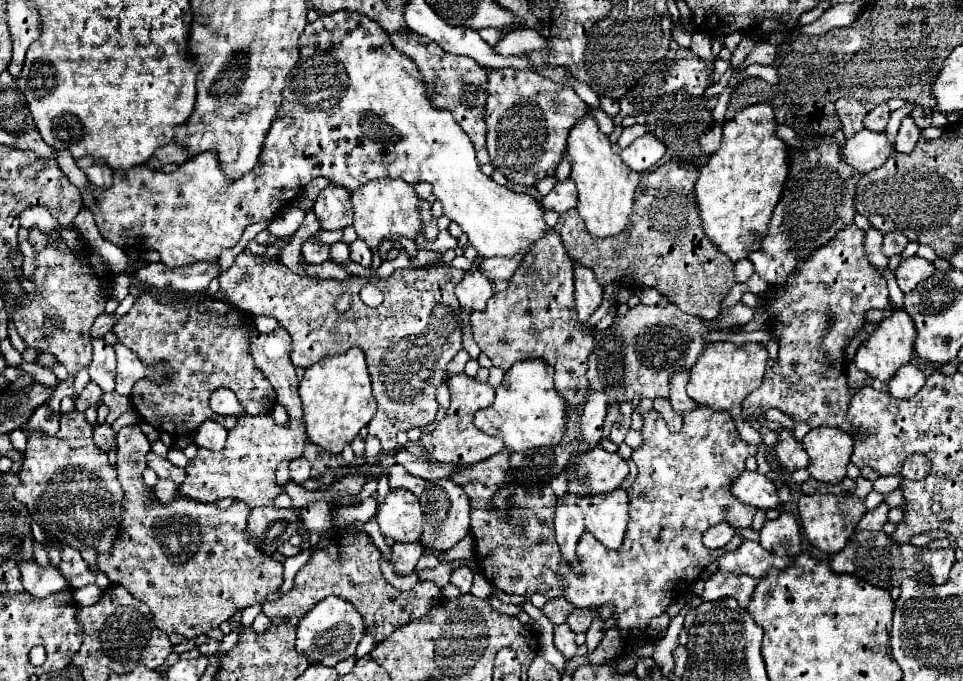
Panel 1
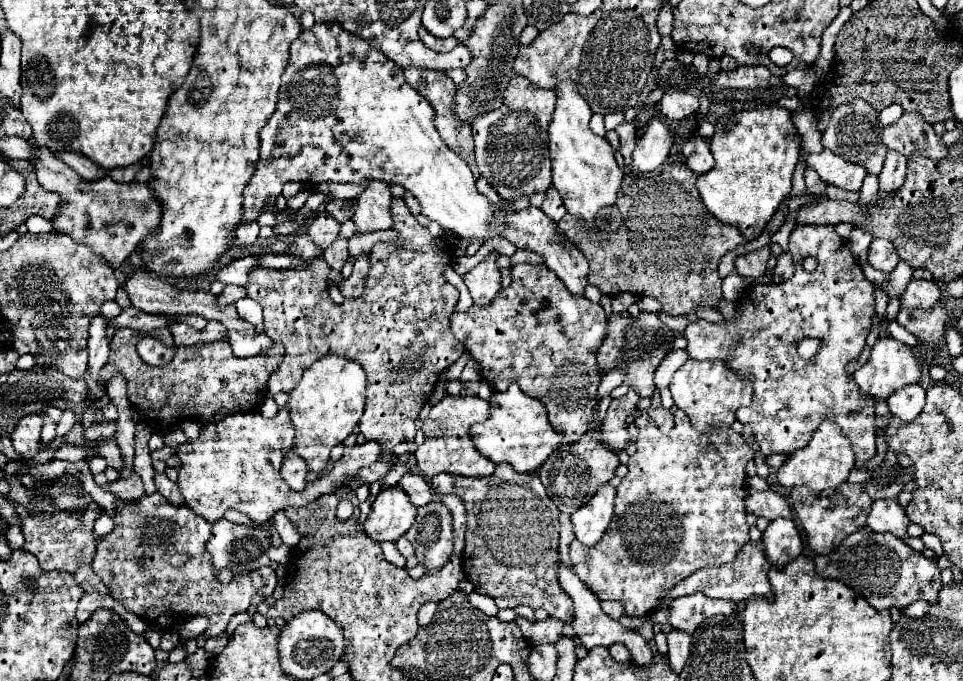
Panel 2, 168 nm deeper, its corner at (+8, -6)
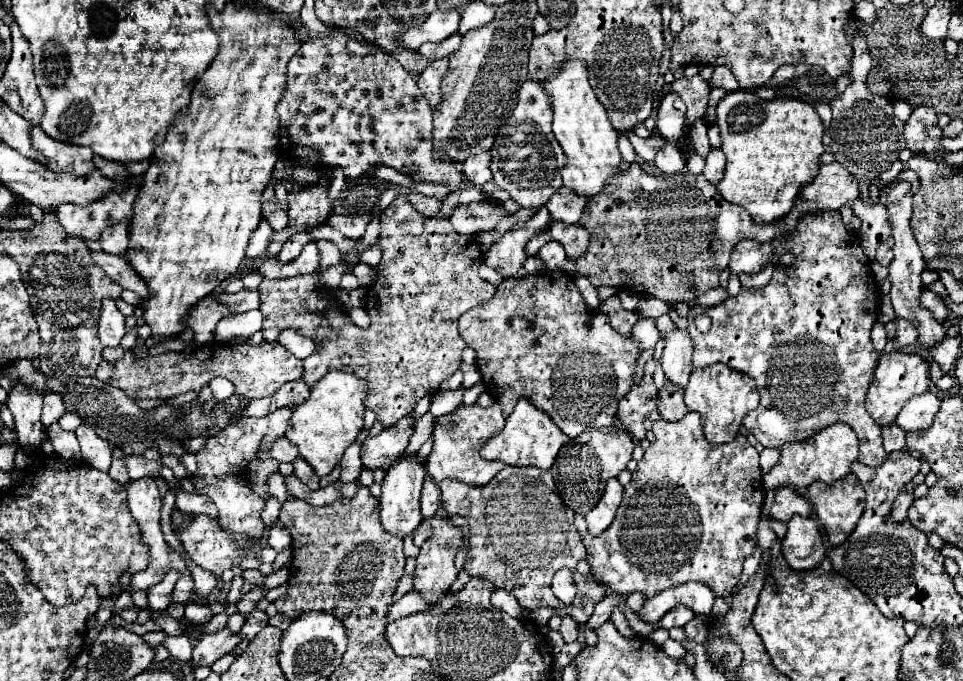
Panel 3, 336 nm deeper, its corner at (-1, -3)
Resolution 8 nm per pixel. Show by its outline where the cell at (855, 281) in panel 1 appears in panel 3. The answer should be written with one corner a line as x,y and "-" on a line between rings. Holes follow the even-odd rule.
822,212
820,216
818,216
818,214
808,214
808,216
804,216
804,218
798,222
796,232
794,232
790,238
786,238
786,242
784,242
784,240
774,240
772,246
774,246
776,256
782,256
784,252
792,252
792,254
794,254
794,262
792,262
794,272
792,272
790,276
788,276
788,274
774,274
772,280
770,280
770,284
764,286
764,288
742,288
736,296
726,298
726,300
720,302
718,306
706,308
706,306
696,304
696,306
690,308
690,314
688,314
688,322
690,322
688,332
690,332
692,344
694,344
692,364
694,364
696,368
704,368
704,366
708,366
708,364
722,362
722,364
726,364
726,366
730,366
730,368
734,368
734,370
738,370
738,372
744,372
744,374
748,374
750,378
754,378
756,388
758,388
758,392
760,392
762,398
760,398
758,408
752,410
752,412
748,412
748,414
744,416
744,428
746,428
748,432
752,432
762,446
780,450
786,442
806,440
808,436
814,436
816,432
820,432
822,428
826,428
826,426
832,424
832,422
846,422
848,426
852,426
852,430
856,432
856,436
858,436
858,440
860,440
860,458
858,458
858,460
860,460
862,464
866,464
866,466
880,466
880,464
884,464
884,460
888,458
888,454
886,454
886,450
884,450
884,446
882,446
880,426
872,420
872,416
868,416
868,412
866,412
866,408
864,408
864,396
866,396
868,384
870,384
870,380
872,380
874,368
876,368
876,364
878,364
878,354
876,354
876,350
872,348
872,342
870,342
870,330
872,330
874,322
878,320
880,292
878,292
878,284
876,284
874,276
870,274
870,262
868,262
868,258
866,258
866,254
864,254
864,248
860,246
858,236
850,234
850,232
844,228
844,224
842,224
842,220
840,220
840,212
-
698,314
708,314
708,316
712,318
712,328
710,328
706,334
702,334
702,332
694,326
694,318
696,318

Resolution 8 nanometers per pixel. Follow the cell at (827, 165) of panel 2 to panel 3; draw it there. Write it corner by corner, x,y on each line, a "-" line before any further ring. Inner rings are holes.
840,162
820,164
818,174
800,192
802,198
812,200
820,210
838,210
846,202
860,196
860,184

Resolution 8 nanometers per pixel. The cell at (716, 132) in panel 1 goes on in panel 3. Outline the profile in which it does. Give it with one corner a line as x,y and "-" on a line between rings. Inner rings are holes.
710,148
708,156
706,156
706,166
704,166
702,174
706,176
708,182
716,184
722,178
722,174
724,174
724,164
726,164
724,152
720,148

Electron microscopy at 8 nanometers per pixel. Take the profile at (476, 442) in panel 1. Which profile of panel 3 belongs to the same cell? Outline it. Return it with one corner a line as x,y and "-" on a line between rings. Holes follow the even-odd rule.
496,402
488,408
482,408
478,404
472,404
472,406
462,404
454,412
436,418
434,448
432,448
430,456
426,458
426,470
432,476
432,480
442,482
444,478
456,478
460,482
474,484
474,486
488,484
504,468
504,464
484,460
478,454
478,450
490,436
494,436
494,432
502,430
502,426
504,426
504,414
502,414
500,404
496,404

